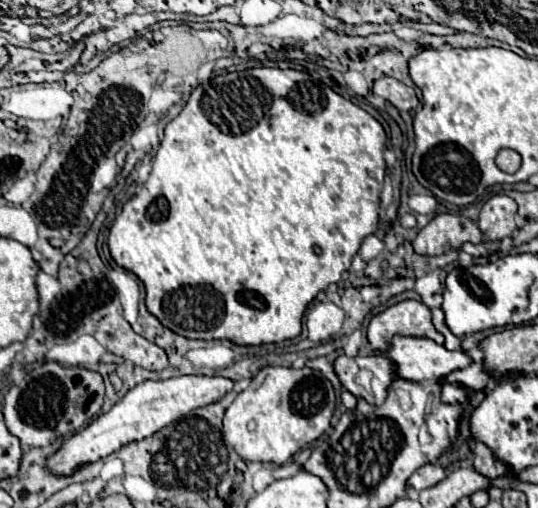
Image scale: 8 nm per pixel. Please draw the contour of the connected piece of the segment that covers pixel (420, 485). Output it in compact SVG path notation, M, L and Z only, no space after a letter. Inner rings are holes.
M423 464L421 468L417 468L417 472L413 472L413 476L409 478L409 488L413 490L425 490L429 486L435 486L437 482L441 482L445 478L445 470L435 466L435 464Z

